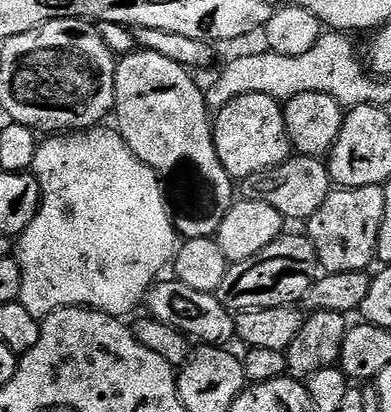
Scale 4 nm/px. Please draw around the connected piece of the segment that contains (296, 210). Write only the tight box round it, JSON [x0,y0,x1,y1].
[240,155,332,221]

